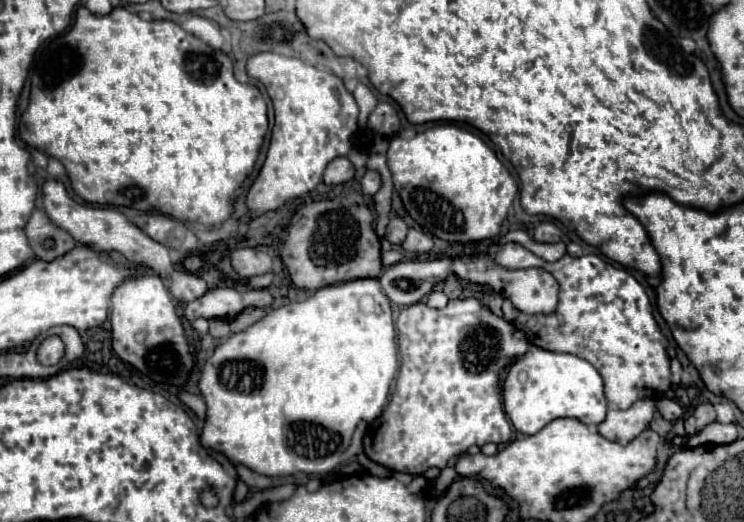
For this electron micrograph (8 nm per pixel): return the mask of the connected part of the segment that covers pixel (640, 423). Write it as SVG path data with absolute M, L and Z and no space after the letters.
M647 397L635 401L625 411L611 407L607 411L605 421L597 425L597 431L609 441L619 441L621 445L625 445L649 427L653 413L655 413L655 401Z

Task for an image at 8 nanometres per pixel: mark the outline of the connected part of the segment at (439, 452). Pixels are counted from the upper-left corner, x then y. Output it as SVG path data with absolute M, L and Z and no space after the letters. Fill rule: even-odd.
M477 299L449 301L445 309L431 309L425 303L415 303L401 311L395 325L401 369L389 405L381 417L371 423L371 429L365 435L365 455L391 471L423 473L429 467L443 469L451 457L471 445L507 443L511 439L511 423L501 407L499 373L513 357L523 355L529 349L523 333L509 321L493 315Z

